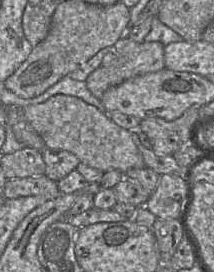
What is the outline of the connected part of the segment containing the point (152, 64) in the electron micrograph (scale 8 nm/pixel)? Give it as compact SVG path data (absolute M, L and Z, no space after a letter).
M124 35L113 45L113 50L116 56L113 62L98 67L85 80L90 92L100 100L112 86L165 68L164 45L160 42L137 43Z

